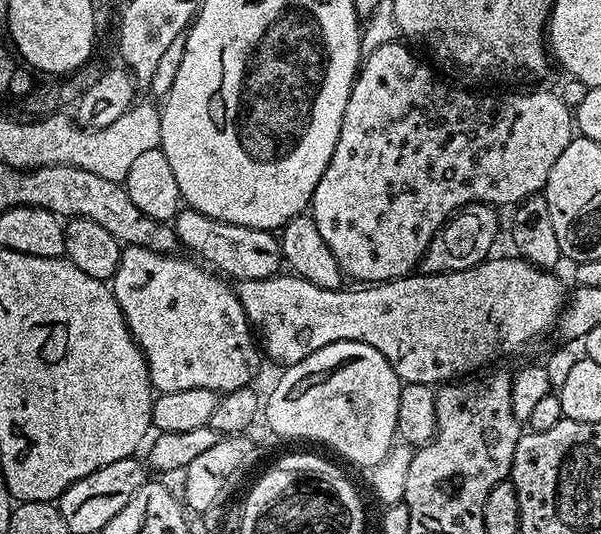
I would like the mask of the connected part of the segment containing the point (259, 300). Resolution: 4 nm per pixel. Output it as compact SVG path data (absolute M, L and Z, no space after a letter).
M519 255L511 256L493 256L491 259L483 261L481 265L475 265L473 269L458 271L457 273L420 273L419 275L398 277L395 281L381 281L379 283L368 283L363 287L352 287L356 289L347 289L347 287L339 289L318 287L314 283L310 283L305 277L298 277L291 272L281 271L276 276L267 277L266 279L236 281L234 292L236 298L242 303L242 311L246 311L246 319L258 338L258 345L262 350L263 356L265 353L270 360L277 361L280 367L287 367L298 363L302 359L306 359L306 355L314 355L314 351L318 351L330 343L357 341L358 343L366 343L370 347L374 347L374 351L382 351L382 355L386 355L390 367L394 367L394 371L400 376L401 382L434 387L439 383L446 383L451 379L459 378L461 375L475 374L477 371L491 366L493 364L491 361L495 357L504 357L507 353L516 353L523 345L528 345L531 341L538 340L543 333L548 333L551 329L553 332L557 328L560 312L563 311L566 304L566 289L564 293L563 283L555 277L557 275L555 272L539 269L537 265L531 265L529 261L525 261Z

